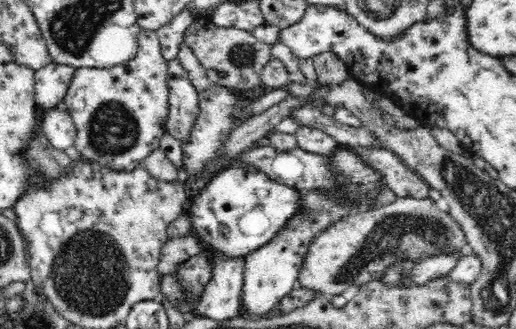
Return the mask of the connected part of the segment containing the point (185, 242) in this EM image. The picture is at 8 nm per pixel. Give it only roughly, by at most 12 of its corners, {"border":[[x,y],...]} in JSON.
{"border":[[193,233],[170,237],[156,270],[170,275],[189,257],[203,253]]}

